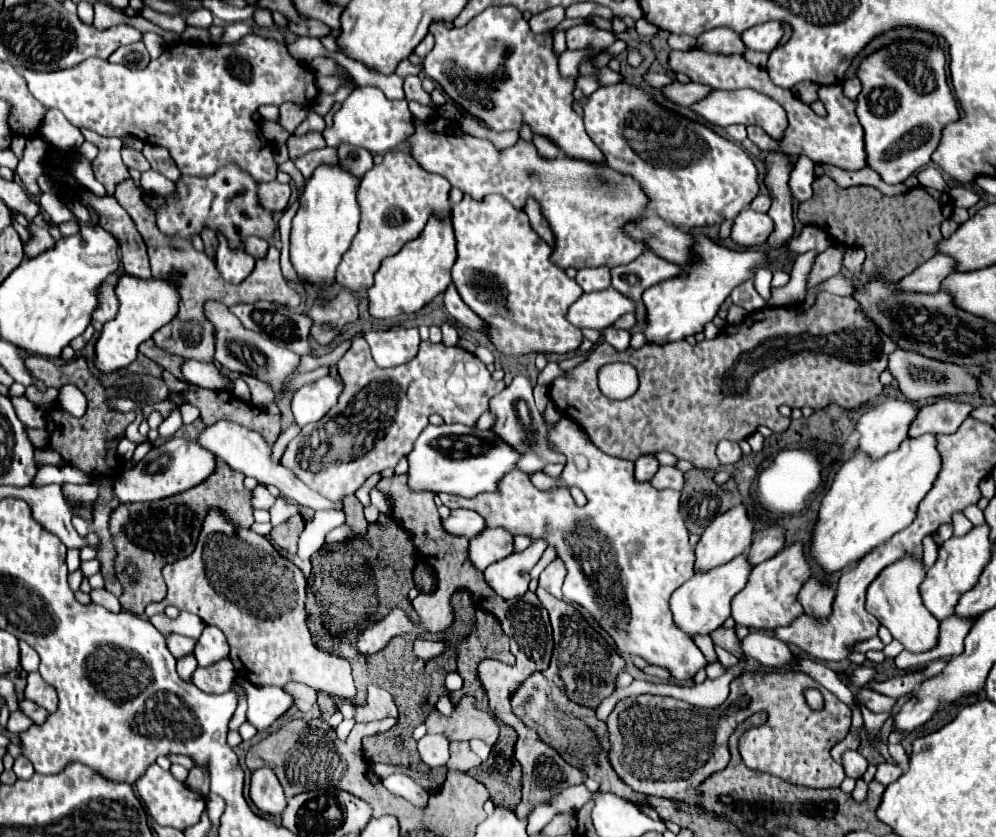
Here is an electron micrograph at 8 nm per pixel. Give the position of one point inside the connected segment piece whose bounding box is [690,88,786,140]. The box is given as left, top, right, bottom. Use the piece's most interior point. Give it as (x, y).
(721, 107)

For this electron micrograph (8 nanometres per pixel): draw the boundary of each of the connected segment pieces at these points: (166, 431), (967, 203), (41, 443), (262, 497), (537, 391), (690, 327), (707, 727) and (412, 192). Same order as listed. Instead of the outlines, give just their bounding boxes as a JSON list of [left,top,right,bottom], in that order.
[[158,410,182,440],[950,188,980,208],[26,428,49,448],[252,484,276,510],[533,384,548,412],[642,236,766,344],[606,674,852,812],[336,152,450,290]]

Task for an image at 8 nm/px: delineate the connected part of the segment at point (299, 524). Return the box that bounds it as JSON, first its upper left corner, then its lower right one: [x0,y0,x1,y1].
[270,518,304,554]

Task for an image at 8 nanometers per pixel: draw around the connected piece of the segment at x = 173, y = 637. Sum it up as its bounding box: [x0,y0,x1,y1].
[166,634,196,658]

